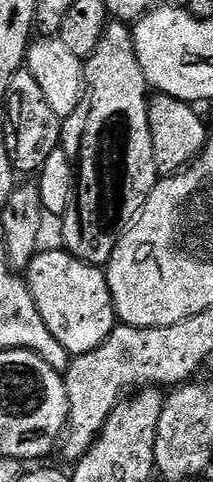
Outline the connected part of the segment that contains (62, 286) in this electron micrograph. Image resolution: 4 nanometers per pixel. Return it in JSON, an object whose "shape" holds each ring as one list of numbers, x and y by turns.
{"shape":[[62,247,46,249,36,253,25,270,33,303,37,303,37,311,41,311,45,327,53,331,53,339,57,339,57,343,61,343,72,357,97,351,97,347,109,339,117,324,106,272,98,265,78,261]]}

